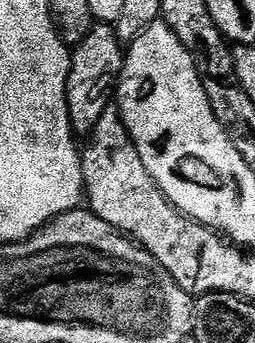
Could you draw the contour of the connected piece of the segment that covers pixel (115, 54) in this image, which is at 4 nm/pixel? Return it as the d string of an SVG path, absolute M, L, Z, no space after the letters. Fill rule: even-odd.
M96 23L90 33L86 33L84 40L75 44L71 52L72 64L66 85L66 101L70 125L77 136L91 135L94 125L98 125L98 117L102 117L102 113L113 106L125 54L120 38L116 36L116 28L111 23Z

